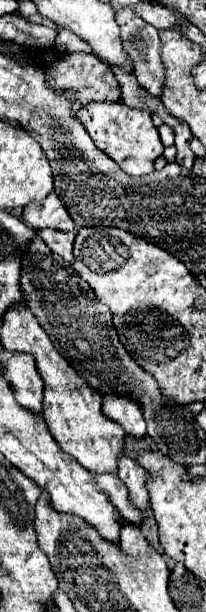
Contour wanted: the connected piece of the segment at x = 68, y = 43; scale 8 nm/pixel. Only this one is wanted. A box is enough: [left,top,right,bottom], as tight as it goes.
[55,31,91,53]

